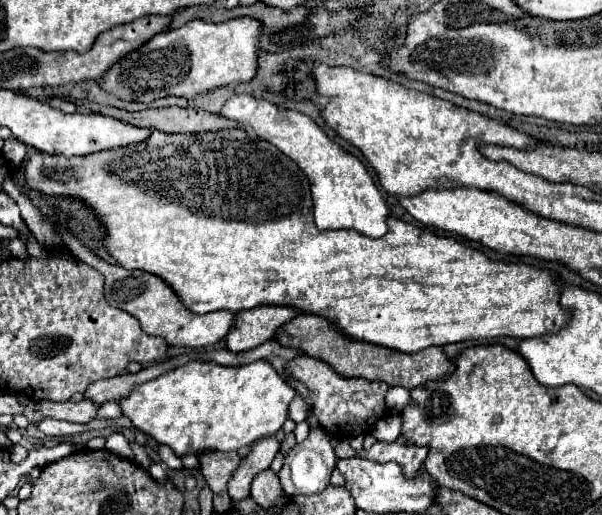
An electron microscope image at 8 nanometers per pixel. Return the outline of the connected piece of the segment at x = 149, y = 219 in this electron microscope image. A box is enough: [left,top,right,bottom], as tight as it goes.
[25,128,569,352]

